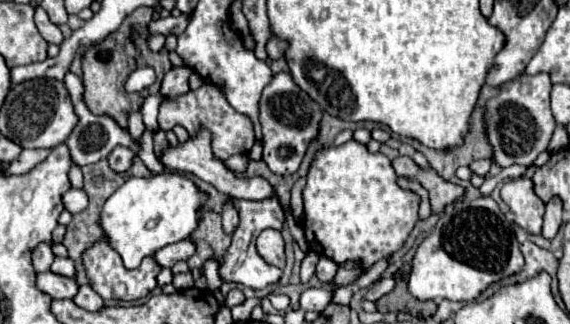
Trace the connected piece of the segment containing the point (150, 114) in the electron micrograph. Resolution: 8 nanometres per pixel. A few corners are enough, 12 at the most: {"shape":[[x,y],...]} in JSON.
{"shape":[[160,94],[148,96],[140,112],[150,132],[158,130]]}

